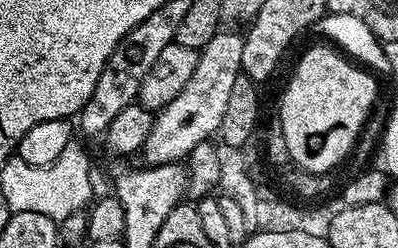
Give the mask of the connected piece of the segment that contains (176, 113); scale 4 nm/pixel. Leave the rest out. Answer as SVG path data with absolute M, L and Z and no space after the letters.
M222 29L201 48L195 73L191 73L191 81L187 81L183 93L179 93L179 97L175 97L171 105L156 112L151 133L147 133L145 144L140 149L148 166L158 167L164 163L184 160L195 145L212 140L220 132L231 89L243 73L241 58L244 40L244 34L240 30L237 32Z

